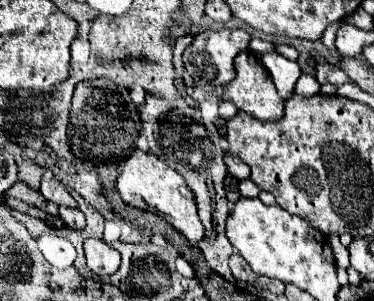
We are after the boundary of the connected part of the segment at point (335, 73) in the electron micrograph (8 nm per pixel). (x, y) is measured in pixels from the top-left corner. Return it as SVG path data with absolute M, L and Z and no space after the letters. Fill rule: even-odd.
M315 56L315 58L317 58L317 62L319 62L319 64L317 64L317 80L319 80L319 84L327 84L327 82L331 82L331 84L335 84L335 86L345 84L345 82L353 84L353 80L349 80L349 76L347 76L341 68L329 64L323 56Z

